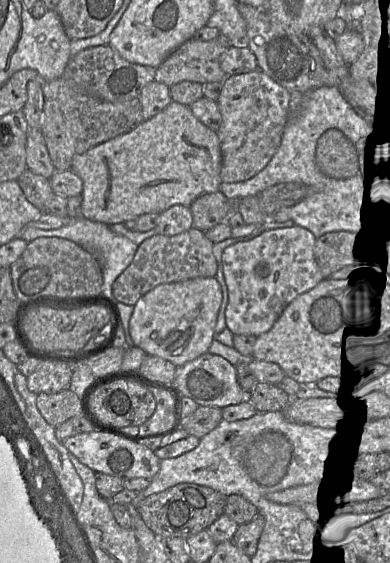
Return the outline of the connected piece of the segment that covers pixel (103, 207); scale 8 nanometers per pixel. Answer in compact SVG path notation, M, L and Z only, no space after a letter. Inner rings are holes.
M172 101L161 112L143 120L131 131L75 155L70 170L83 182L82 216L111 225L146 213L161 213L173 205L190 206L199 196L218 191L222 183L221 166L222 156L216 131L199 121L189 106Z

